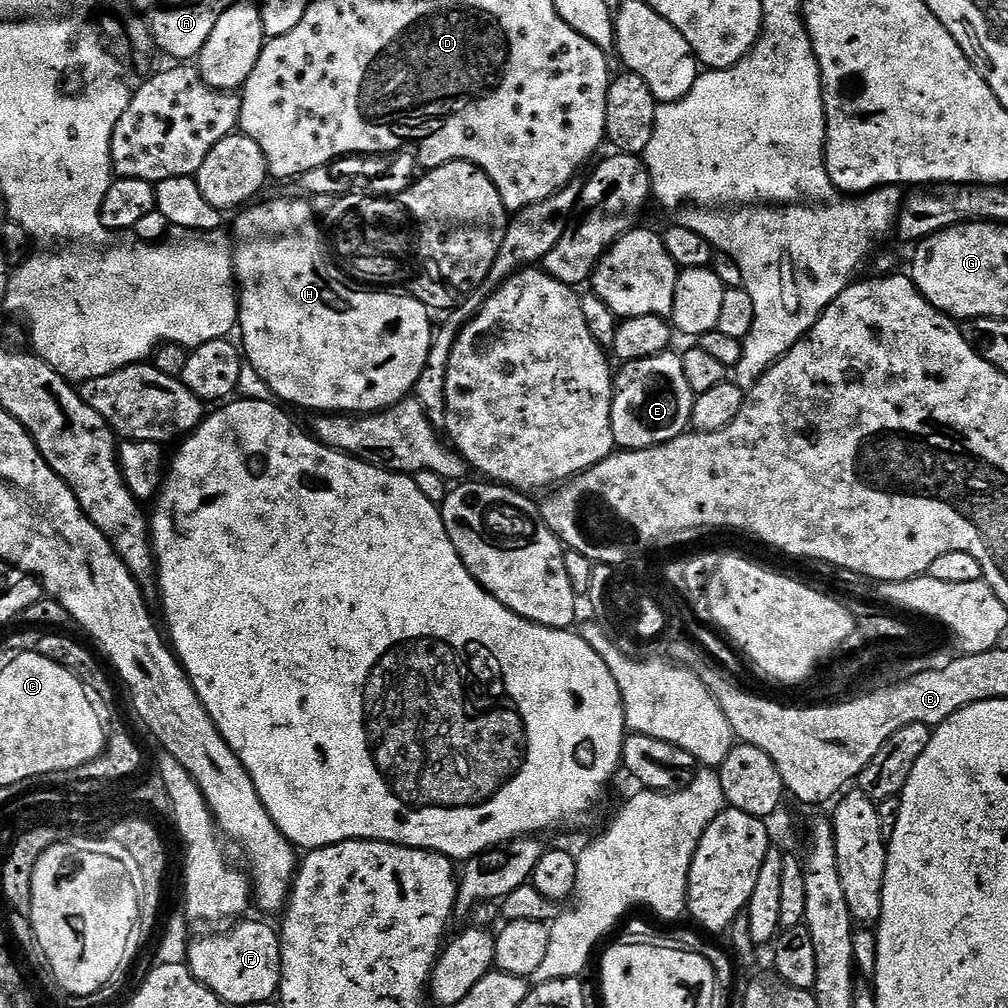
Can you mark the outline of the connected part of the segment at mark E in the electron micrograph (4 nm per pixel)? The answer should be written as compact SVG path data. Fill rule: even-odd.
M669 350L654 358L629 360L624 368L615 373L612 390L612 409L610 410L610 426L614 430L614 442L617 449L626 452L637 452L653 448L659 444L670 442L689 431L692 423L692 401L694 394L690 390L690 382L686 382L686 374L682 370L682 355L679 351Z

